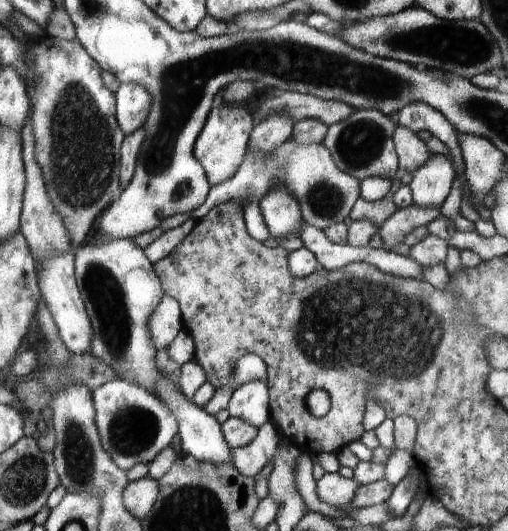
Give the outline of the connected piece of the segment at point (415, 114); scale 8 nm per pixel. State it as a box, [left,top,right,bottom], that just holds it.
[395,103,465,174]

